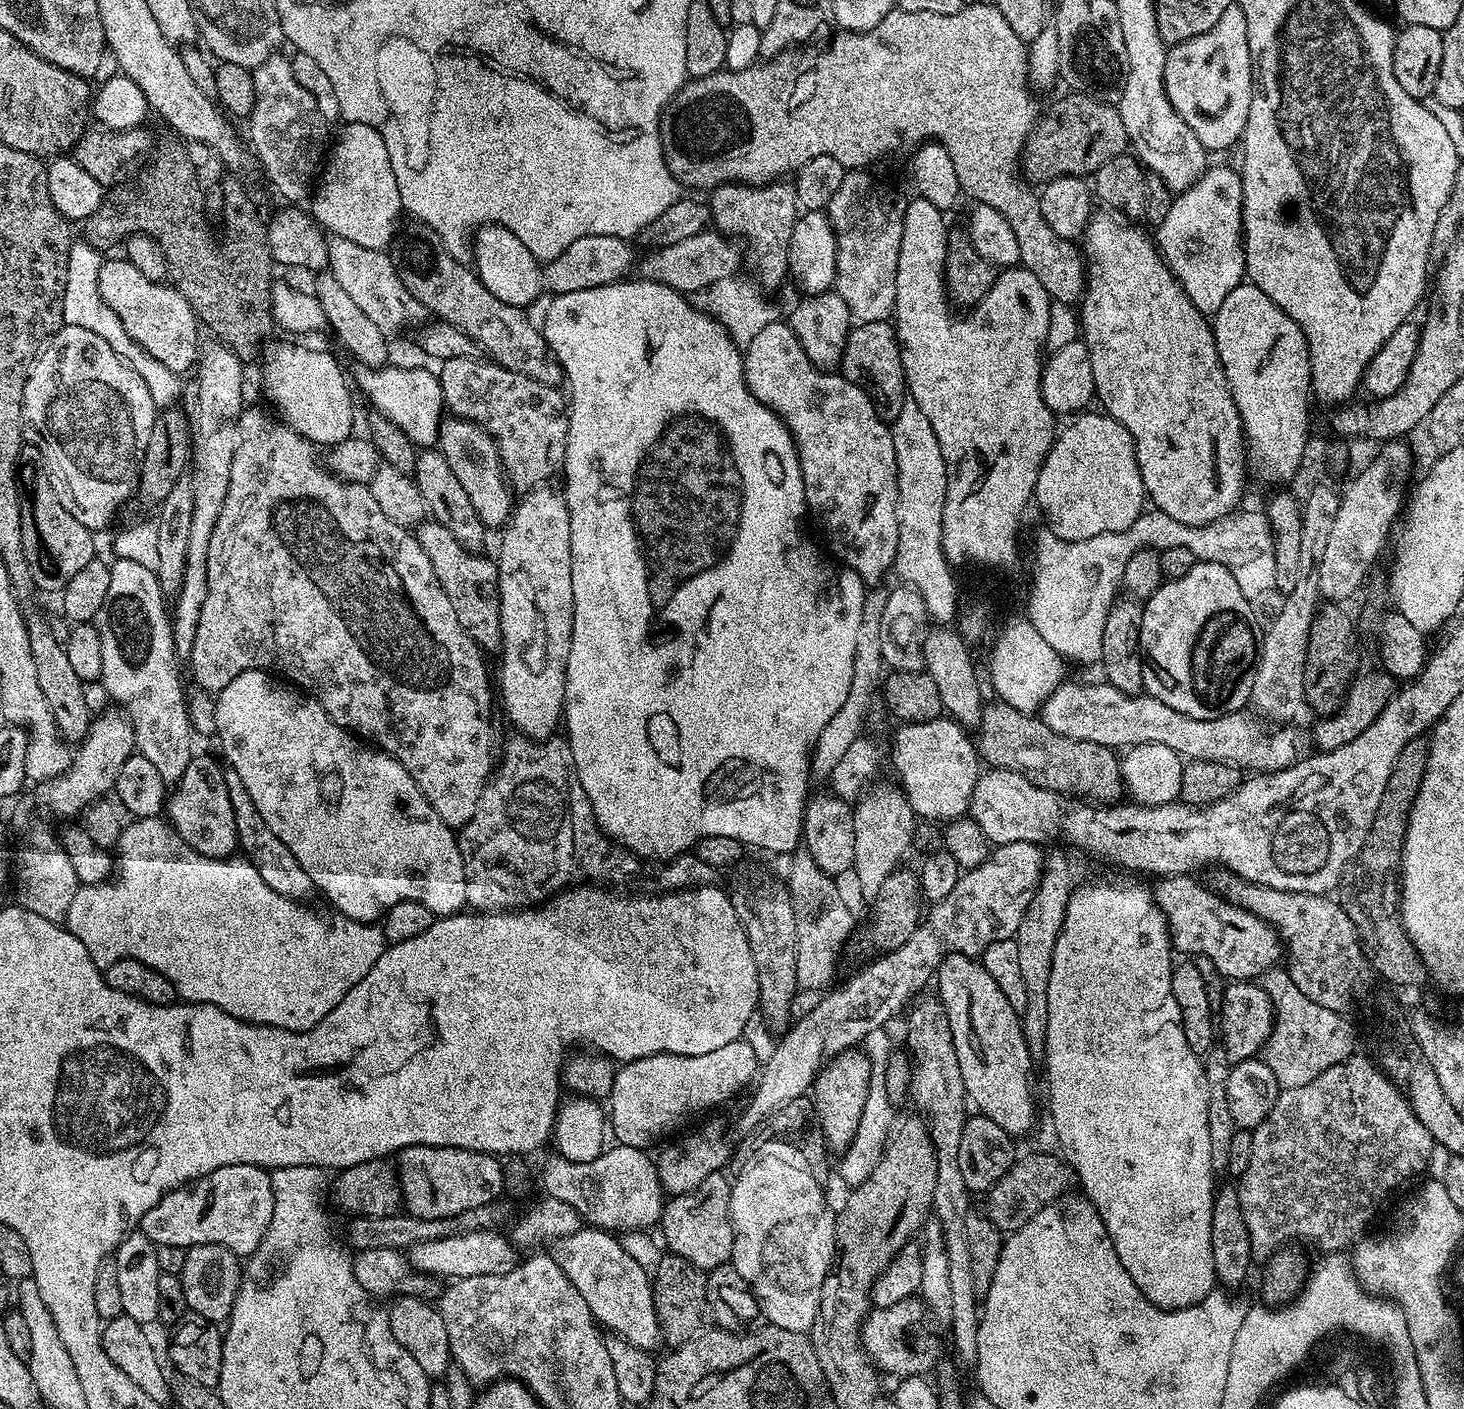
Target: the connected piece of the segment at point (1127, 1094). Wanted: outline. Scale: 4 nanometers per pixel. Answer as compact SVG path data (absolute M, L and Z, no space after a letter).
M1084 884L1075 889L1072 895L1068 897L1066 914L1064 915L1064 929L1060 932L1058 942L1054 946L1054 958L1052 959L1052 969L1050 970L1050 986L1048 987L1048 1030L1046 1032L1046 1042L1044 1053L1046 1061L1048 1060L1048 1108L1052 1111L1052 1128L1056 1131L1056 1136L1060 1139L1059 1151L1063 1159L1068 1161L1073 1172L1076 1173L1076 1179L1079 1187L1084 1187L1083 1195L1089 1204L1095 1208L1096 1212L1102 1218L1106 1226L1106 1234L1110 1234L1110 1242L1118 1254L1118 1262L1126 1266L1126 1274L1134 1278L1134 1286L1142 1290L1142 1294L1156 1308L1165 1310L1175 1310L1177 1308L1189 1308L1195 1304L1202 1303L1205 1298L1217 1287L1218 1281L1214 1274L1214 1250L1210 1246L1210 1222L1212 1221L1212 1198L1214 1195L1214 1173L1211 1168L1210 1158L1210 1133L1207 1125L1207 1082L1204 1073L1204 1065L1201 1057L1194 1050L1190 1050L1190 1042L1186 1042L1186 1034L1182 1026L1182 1014L1178 1010L1178 1002L1174 1002L1172 993L1172 970L1174 967L1174 949L1172 939L1168 936L1168 923L1162 914L1162 910L1156 905L1152 898L1152 893L1146 887L1139 888L1136 884Z

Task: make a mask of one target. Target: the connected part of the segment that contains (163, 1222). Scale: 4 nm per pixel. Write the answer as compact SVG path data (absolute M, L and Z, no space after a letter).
M231 1164L193 1180L191 1184L174 1188L143 1216L139 1231L154 1245L193 1248L199 1244L226 1246L241 1258L259 1253L260 1243L274 1214L272 1177L257 1164Z

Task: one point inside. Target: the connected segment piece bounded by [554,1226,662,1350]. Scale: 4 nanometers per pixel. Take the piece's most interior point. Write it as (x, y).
(618, 1290)

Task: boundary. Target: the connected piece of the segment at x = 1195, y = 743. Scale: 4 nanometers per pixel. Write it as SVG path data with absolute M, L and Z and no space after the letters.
M1065 682L1050 694L1048 701L1042 706L1042 719L1044 724L1058 734L1071 740L1094 742L1103 748L1124 750L1137 744L1161 744L1176 752L1177 757L1189 760L1214 760L1229 764L1252 774L1267 774L1277 772L1295 764L1298 759L1296 753L1296 728L1292 726L1273 727L1268 734L1264 734L1261 721L1251 720L1247 711L1231 712L1218 718L1199 720L1190 718L1186 714L1178 714L1178 710L1170 710L1166 702L1147 694L1139 696L1126 696L1120 690L1114 690L1107 682L1100 684L1071 684Z

